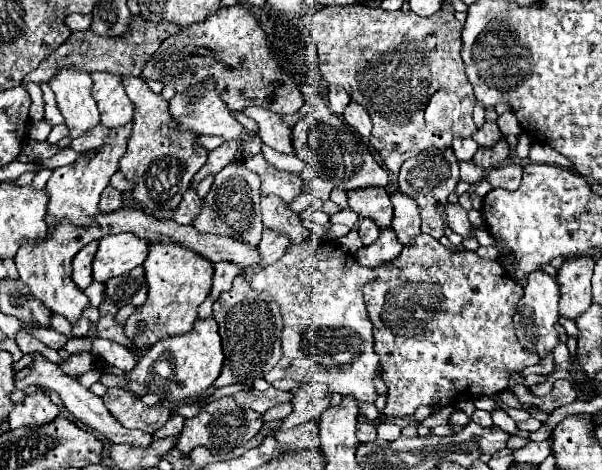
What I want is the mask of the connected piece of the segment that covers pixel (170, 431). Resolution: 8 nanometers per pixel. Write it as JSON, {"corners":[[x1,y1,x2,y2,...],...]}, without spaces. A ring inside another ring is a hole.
{"corners":[[171,415,169,421,167,421,161,429,157,429,157,433,153,433,153,439,157,441,157,439,171,437,171,435,179,435,183,429,185,429,185,417,181,417,181,415]]}

